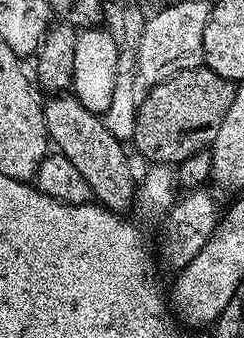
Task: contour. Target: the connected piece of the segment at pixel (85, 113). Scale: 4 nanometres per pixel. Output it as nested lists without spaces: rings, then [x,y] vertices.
[[[58,92],[45,99],[42,111],[46,117],[46,132],[51,143],[72,162],[87,181],[91,195],[107,210],[126,212],[136,198],[136,178],[126,155],[124,142],[109,131],[105,121],[92,113],[73,93]]]

